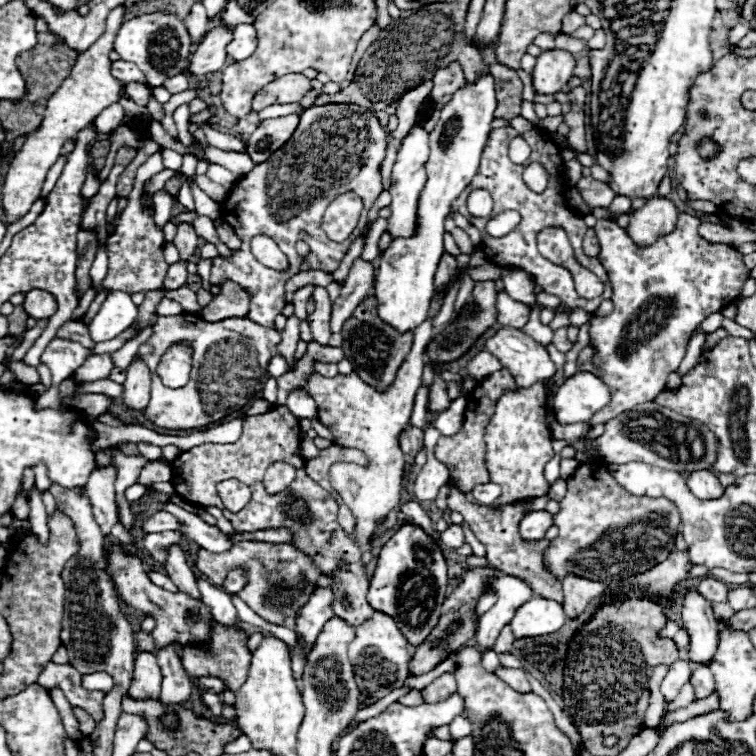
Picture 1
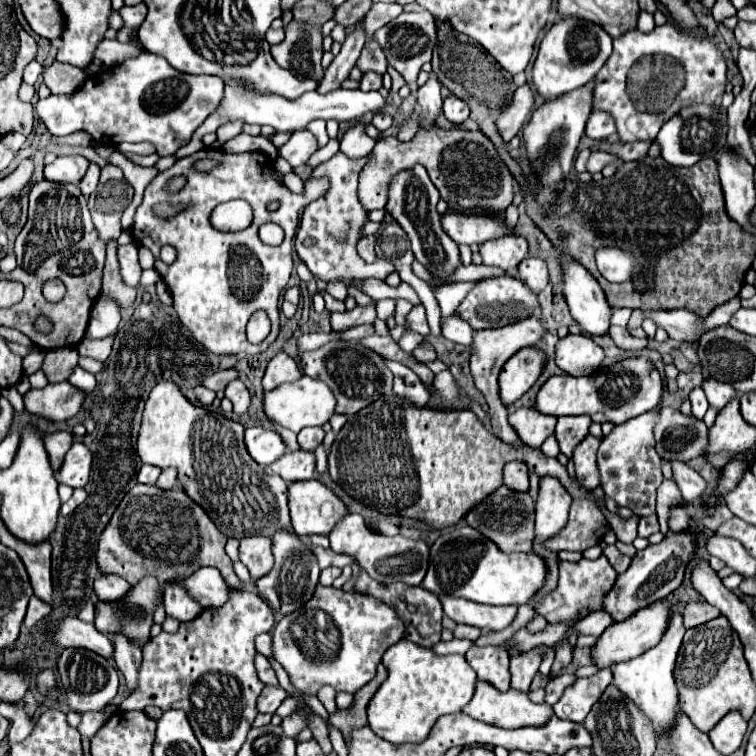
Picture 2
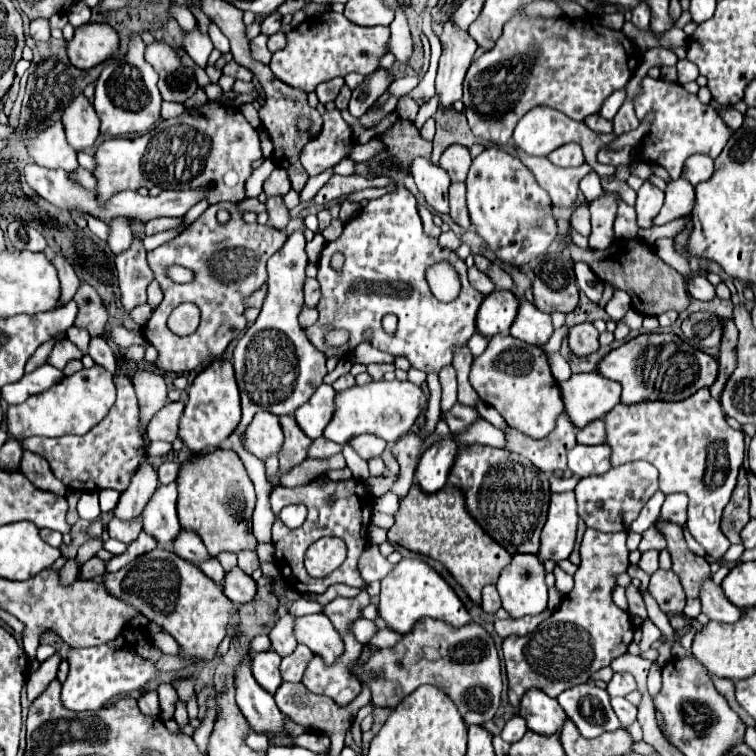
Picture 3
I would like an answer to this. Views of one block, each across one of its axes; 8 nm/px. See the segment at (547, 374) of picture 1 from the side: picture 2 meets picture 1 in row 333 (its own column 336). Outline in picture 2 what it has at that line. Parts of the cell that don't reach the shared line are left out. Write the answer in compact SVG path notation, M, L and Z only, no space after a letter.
M300 480L288 484L288 504L292 526L298 536L324 534L348 512L342 500L320 480Z

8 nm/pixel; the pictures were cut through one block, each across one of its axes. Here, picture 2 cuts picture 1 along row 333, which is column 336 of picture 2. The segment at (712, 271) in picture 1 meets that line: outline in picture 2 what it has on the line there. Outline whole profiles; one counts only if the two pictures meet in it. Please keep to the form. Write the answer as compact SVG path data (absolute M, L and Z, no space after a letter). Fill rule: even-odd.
M318 584L304 608L284 616L276 624L272 632L272 656L288 672L290 684L302 696L316 696L322 686L354 694L374 678L384 652L402 640L402 636L404 624L384 602L376 602L360 592L344 592ZM284 626L296 626L296 630L284 638Z

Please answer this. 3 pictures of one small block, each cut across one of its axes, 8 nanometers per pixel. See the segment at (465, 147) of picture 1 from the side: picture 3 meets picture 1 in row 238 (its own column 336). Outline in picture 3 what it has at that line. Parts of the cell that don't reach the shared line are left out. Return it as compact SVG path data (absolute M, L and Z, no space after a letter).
M380 380L364 386L356 384L336 394L334 416L324 430L324 436L338 444L346 444L348 440L352 440L352 436L360 434L374 434L386 442L396 442L404 434L408 434L408 430L412 428L424 406L426 406L426 396L422 388L412 382Z

